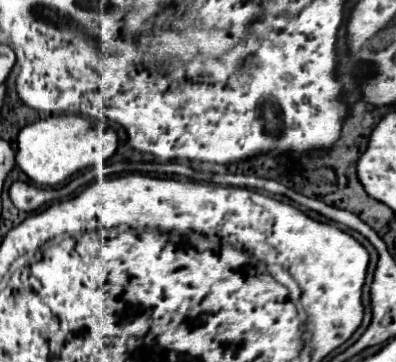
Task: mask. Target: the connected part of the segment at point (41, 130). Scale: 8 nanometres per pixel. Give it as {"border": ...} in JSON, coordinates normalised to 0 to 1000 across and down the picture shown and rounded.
{"border":[[[126,320],[86,343],[66,343],[45,370],[40,453],[91,514],[146,514],[197,470],[253,453],[293,420],[298,376],[278,348],[237,359],[232,331],[207,320]]]}

